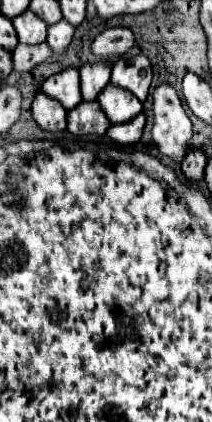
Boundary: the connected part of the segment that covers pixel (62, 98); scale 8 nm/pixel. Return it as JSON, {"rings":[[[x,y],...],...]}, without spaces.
{"rings":[[[65,69],[53,77],[49,77],[41,91],[59,101],[67,111],[71,111],[73,107],[77,107],[83,99],[81,99],[81,91],[79,91],[79,71],[77,69]]]}

